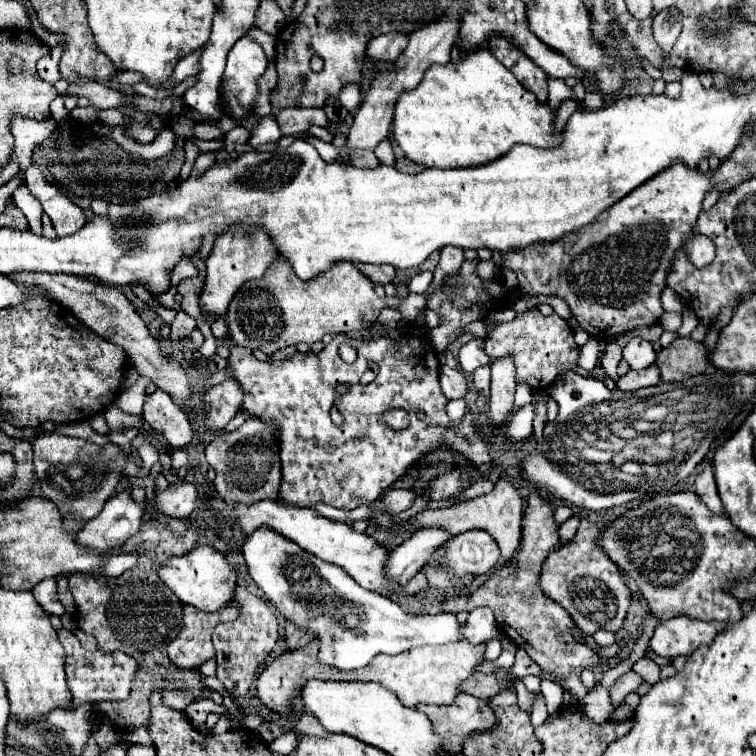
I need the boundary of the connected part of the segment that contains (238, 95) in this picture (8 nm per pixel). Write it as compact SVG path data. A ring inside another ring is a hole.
M243 36L239 42L235 42L235 46L229 50L227 68L221 80L221 100L227 116L241 120L253 110L253 102L257 98L257 78L263 76L265 70L267 70L267 58L259 42L255 42L251 36Z

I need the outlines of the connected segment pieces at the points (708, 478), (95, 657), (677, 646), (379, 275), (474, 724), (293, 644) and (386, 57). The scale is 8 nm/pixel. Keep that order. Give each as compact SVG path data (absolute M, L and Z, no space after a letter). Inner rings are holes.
M707 464L701 474L697 474L697 478L695 478L695 494L699 494L699 498L707 504L707 508L711 512L715 512L715 514L723 512L723 504L719 500L719 492L717 492L715 474L713 474L711 464Z
M61 628L57 632L60 643L62 644L67 658L65 658L65 672L67 672L67 682L69 682L69 690L73 694L73 702L71 708L77 708L85 702L115 702L115 700L125 700L127 694L131 692L131 682L135 678L137 672L137 662L123 654L123 652L115 652L115 654L105 654L105 652L89 652L85 650L77 636L65 628Z
M679 616L661 622L649 642L651 650L659 656L689 656L699 646L707 646L723 632L725 622L695 622L693 618Z
M355 264L365 276L369 276L371 282L375 284L389 284L389 280L395 278L395 272L391 270L391 266L363 266L363 264Z
M457 694L449 706L419 706L419 710L433 722L435 734L447 740L447 750L457 754L471 732L485 732L495 726L495 714L489 704L469 694Z
M287 622L287 626L285 626L285 642L287 642L287 650L303 648L309 640L311 640L311 634L303 634L301 630L297 630L295 624Z
M399 32L373 38L367 46L367 58L371 62L395 62L399 58L399 54L405 50L407 40L409 38Z

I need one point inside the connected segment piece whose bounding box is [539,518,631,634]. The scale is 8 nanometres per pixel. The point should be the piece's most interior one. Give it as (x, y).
(578, 576)

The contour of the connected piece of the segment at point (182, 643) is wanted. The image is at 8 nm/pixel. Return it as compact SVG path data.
M183 606L183 630L169 644L169 658L177 668L197 668L215 658L211 632L219 614L205 614L195 606Z

